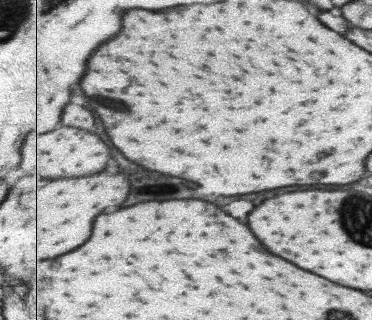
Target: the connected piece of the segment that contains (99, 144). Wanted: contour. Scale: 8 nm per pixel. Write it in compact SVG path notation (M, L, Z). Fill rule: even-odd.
M61 125L57 130L45 134L27 134L20 147L20 169L26 177L44 177L44 179L72 179L72 177L90 177L106 169L112 159L108 143L98 135L88 131Z

